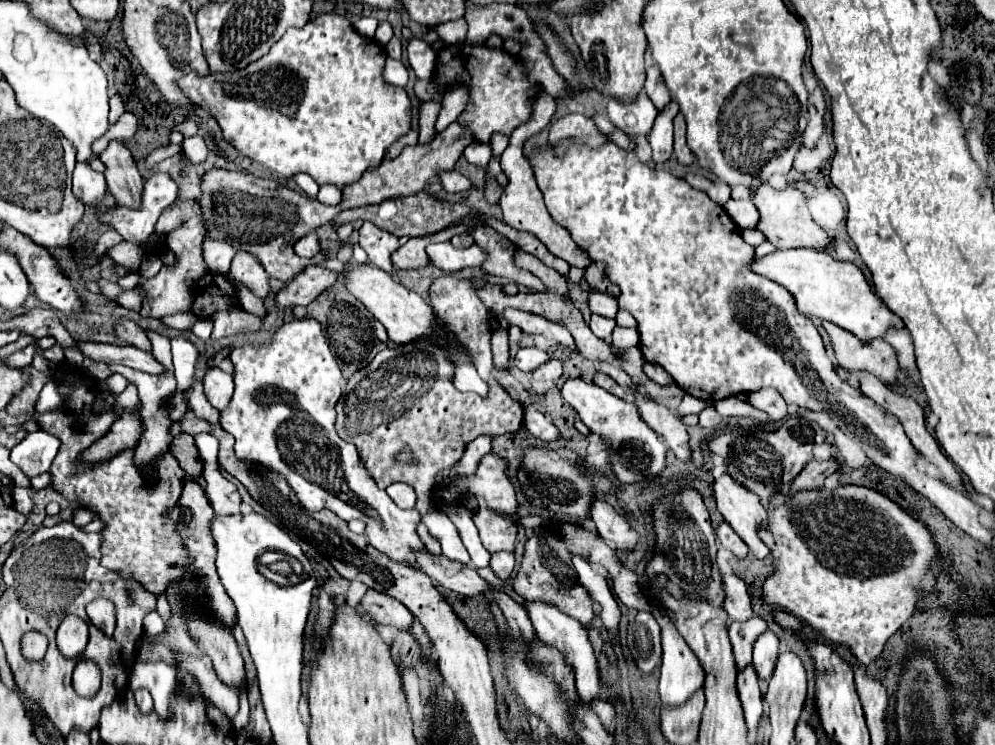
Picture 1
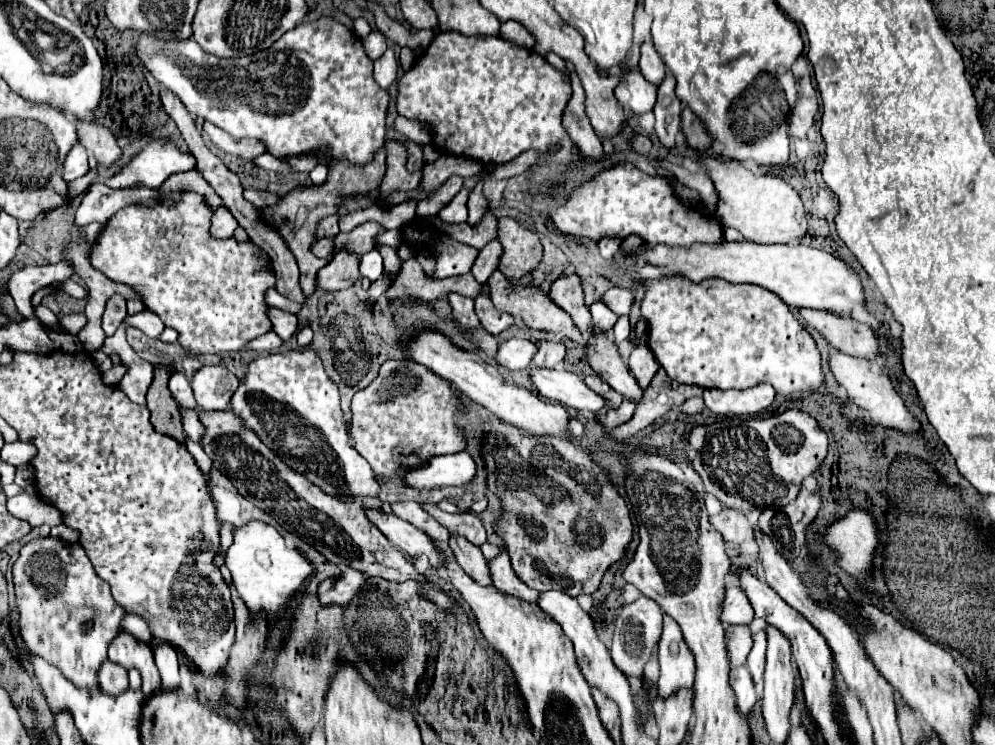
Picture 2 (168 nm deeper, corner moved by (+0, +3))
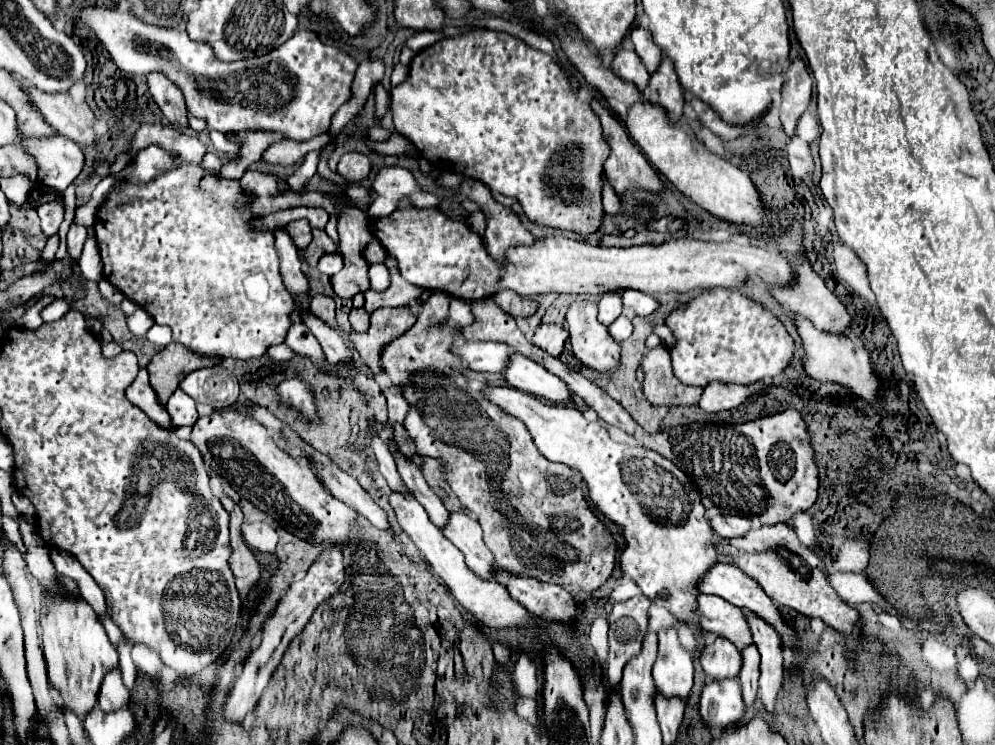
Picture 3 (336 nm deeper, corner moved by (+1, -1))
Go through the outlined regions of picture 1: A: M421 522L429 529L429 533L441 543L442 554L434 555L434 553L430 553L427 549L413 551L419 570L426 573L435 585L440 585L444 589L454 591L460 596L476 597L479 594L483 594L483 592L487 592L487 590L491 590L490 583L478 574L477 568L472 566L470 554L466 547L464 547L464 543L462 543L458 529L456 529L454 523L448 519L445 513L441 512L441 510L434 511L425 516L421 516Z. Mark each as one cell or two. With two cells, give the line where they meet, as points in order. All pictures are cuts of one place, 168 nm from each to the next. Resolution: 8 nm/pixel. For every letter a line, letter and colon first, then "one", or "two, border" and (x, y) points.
A: two, border (442, 553), (457, 559), (471, 565)

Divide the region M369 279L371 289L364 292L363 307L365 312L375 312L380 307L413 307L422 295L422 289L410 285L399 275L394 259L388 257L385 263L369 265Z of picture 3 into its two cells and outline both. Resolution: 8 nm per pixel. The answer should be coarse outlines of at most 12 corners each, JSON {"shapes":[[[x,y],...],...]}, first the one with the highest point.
{"shapes":[[[386,258],[391,287],[369,289],[362,308],[370,315],[380,307],[411,308],[423,292],[399,275]],[[385,263],[369,265],[372,290],[391,287],[391,273]]]}

